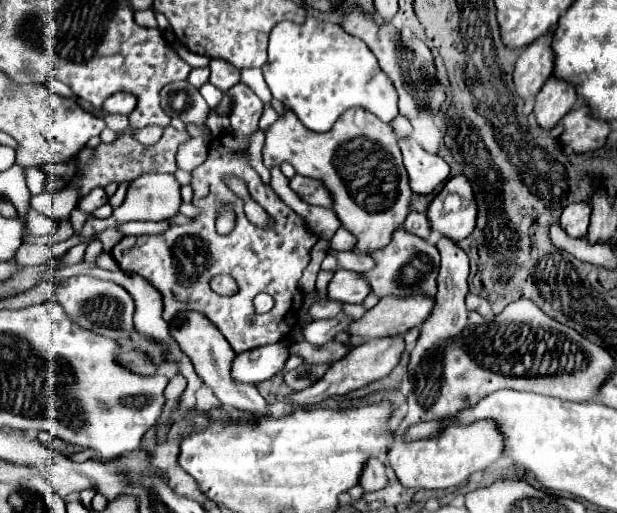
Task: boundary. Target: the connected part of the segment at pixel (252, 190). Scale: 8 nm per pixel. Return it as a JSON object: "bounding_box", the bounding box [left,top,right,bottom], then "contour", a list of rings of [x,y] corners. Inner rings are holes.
{"bounding_box":[111,83,319,353],"contour":[[[237,83],[227,93],[233,102],[229,115],[233,131],[215,141],[209,149],[207,161],[193,171],[193,203],[201,207],[203,213],[193,223],[173,225],[163,235],[123,237],[113,247],[111,255],[125,273],[137,273],[161,291],[165,321],[171,323],[179,313],[197,311],[223,333],[235,353],[243,353],[267,343],[279,343],[291,335],[303,307],[303,291],[297,283],[311,261],[311,249],[319,237],[305,225],[303,217],[293,213],[293,209],[289,209],[247,165],[247,137],[257,129],[263,101],[245,83]],[[225,175],[235,175],[245,181],[249,195],[273,219],[271,227],[257,227],[247,219],[243,213],[243,199],[227,187],[223,181]],[[225,203],[233,207],[237,221],[231,233],[219,235],[215,231],[215,219],[219,207]],[[219,273],[229,273],[237,281],[237,295],[223,297],[209,289],[209,279]],[[257,293],[269,293],[275,299],[275,307],[269,313],[255,313],[253,297]]]}

